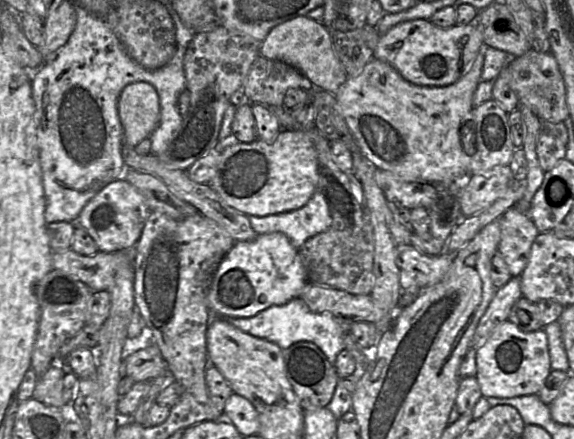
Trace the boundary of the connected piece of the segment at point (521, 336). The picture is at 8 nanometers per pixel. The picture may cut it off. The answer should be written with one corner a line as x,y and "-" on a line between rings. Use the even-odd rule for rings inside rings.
508,320
476,351
476,364
476,378
484,398
537,395
552,371
545,330
523,332

